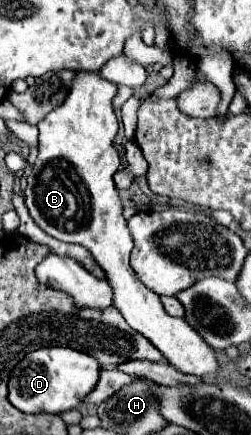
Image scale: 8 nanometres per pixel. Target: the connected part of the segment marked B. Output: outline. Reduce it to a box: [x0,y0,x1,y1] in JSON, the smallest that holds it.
[24,71,220,379]

